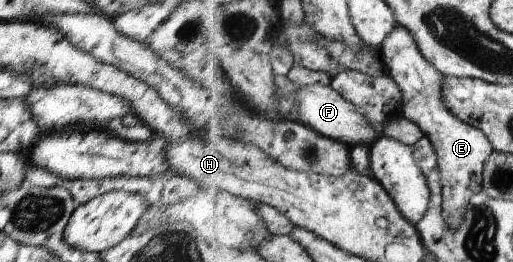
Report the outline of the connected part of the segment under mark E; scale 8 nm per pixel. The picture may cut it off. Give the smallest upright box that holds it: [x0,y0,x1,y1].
[381,25,494,229]

